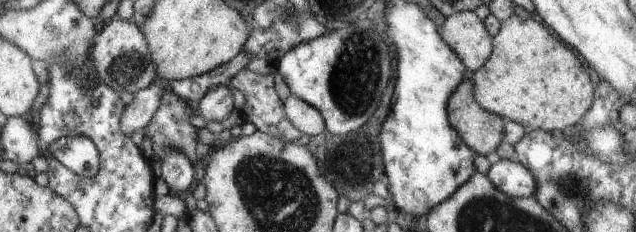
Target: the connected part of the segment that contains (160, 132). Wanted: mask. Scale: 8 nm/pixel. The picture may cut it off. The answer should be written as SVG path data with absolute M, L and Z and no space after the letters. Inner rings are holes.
M173 91L162 96L162 104L150 124L144 128L144 136L152 139L154 154L162 159L164 150L182 150L193 164L205 159L211 152L210 145L196 140L196 128L190 118L194 110L188 101Z

